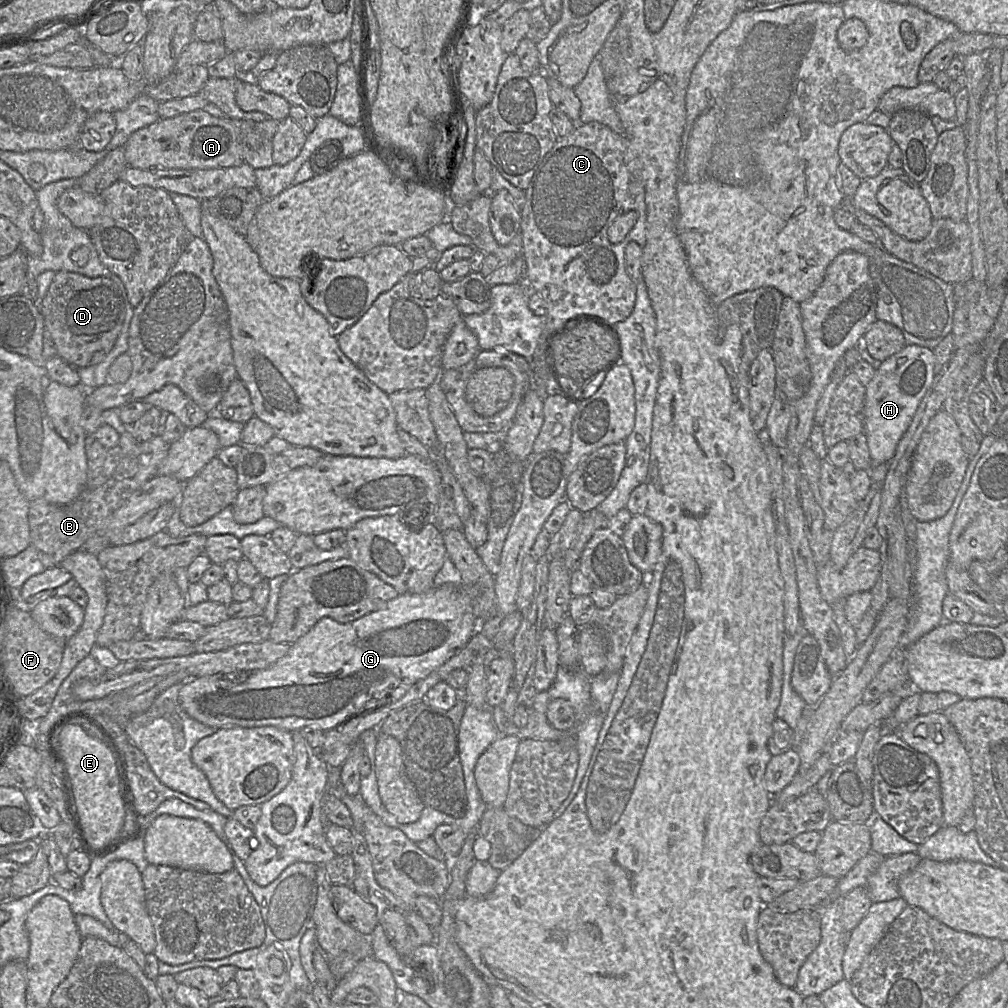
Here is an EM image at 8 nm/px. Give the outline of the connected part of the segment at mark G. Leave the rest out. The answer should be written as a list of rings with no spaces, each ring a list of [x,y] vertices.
[[[444,584],[441,586],[434,586],[431,590],[422,594],[399,594],[393,600],[390,600],[381,609],[367,614],[350,623],[338,623],[335,620],[324,617],[320,619],[308,633],[300,637],[296,642],[290,645],[289,652],[278,660],[273,665],[251,672],[248,679],[239,684],[232,685],[230,682],[220,679],[218,676],[203,676],[187,680],[180,685],[178,691],[178,702],[181,708],[193,719],[201,722],[204,725],[210,726],[215,730],[221,728],[232,727],[261,727],[274,726],[289,732],[299,731],[306,726],[318,727],[323,731],[331,730],[347,719],[360,714],[366,710],[374,709],[382,704],[385,697],[389,697],[390,692],[395,690],[405,690],[412,686],[419,680],[424,679],[430,673],[438,669],[450,658],[459,653],[472,638],[479,626],[479,620],[474,613],[473,599],[479,594],[478,587],[469,587],[465,584],[455,586],[453,584]]]

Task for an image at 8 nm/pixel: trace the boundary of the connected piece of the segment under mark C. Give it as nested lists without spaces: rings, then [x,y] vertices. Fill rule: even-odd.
[[[596,121],[577,123],[570,134],[557,139],[524,191],[526,201],[520,211],[520,233],[523,239],[525,283],[546,302],[542,334],[542,337],[546,337],[544,357],[547,366],[553,371],[550,339],[556,336],[565,323],[580,315],[591,314],[616,324],[632,313],[637,286],[626,272],[625,248],[631,241],[641,247],[646,243],[643,164],[636,148],[625,134],[617,134]],[[629,211],[638,213],[634,226],[620,243],[611,243],[607,237],[609,226],[618,216]]]

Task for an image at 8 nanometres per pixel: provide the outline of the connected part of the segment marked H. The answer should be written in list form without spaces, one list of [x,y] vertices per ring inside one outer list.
[[[907,345],[881,362],[873,379],[866,386],[864,406],[864,432],[873,465],[888,464],[893,459],[901,438],[935,376],[934,351],[927,347]]]

